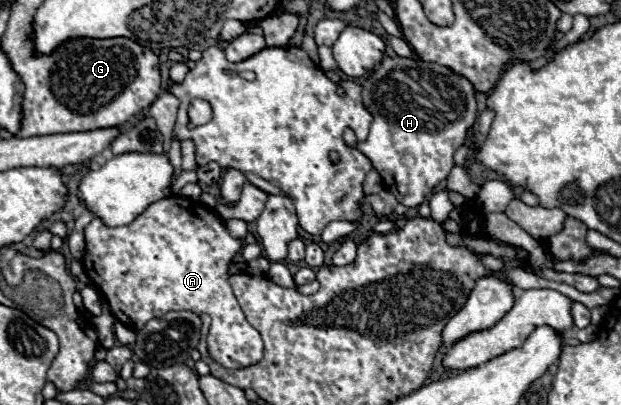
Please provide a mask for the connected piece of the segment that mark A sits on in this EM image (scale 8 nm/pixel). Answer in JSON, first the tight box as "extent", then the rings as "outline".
{"extent":[83,195,263,369],"outline":[[[171,195],[161,201],[151,203],[133,223],[123,227],[107,227],[99,217],[85,227],[85,259],[83,267],[91,283],[105,295],[111,305],[111,313],[133,331],[139,331],[149,319],[163,317],[167,311],[189,309],[197,315],[207,313],[211,317],[211,326],[207,336],[209,355],[227,369],[243,369],[261,361],[263,341],[257,329],[253,329],[229,285],[227,267],[235,253],[241,251],[243,239],[235,239],[227,233],[223,219],[209,207],[199,205],[197,201]]]}

